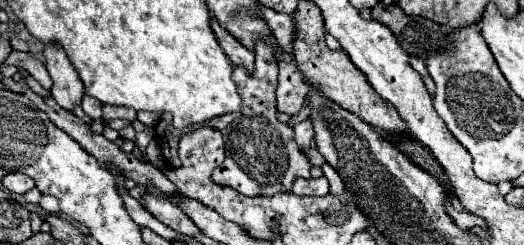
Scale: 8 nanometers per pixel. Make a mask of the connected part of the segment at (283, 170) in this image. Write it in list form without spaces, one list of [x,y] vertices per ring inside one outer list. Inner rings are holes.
[[[262,42],[256,44],[256,66],[248,72],[242,66],[234,66],[232,74],[240,94],[244,112],[226,114],[216,118],[216,128],[220,128],[226,140],[226,160],[214,172],[216,184],[226,184],[244,196],[272,196],[278,192],[288,192],[296,178],[310,178],[312,164],[306,154],[298,148],[292,128],[286,128],[276,114],[276,80],[278,80],[278,60],[272,50]]]

